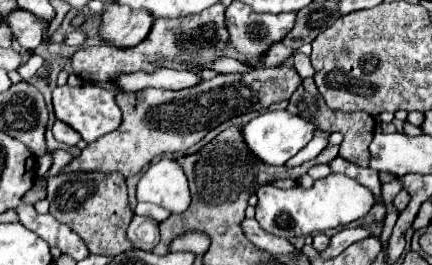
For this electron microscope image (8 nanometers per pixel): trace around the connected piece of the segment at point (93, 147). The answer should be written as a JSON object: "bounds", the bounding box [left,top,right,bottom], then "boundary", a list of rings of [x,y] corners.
{"bounds":[63,64,301,178],"boundary":[[[291,64],[277,68],[255,68],[245,74],[217,74],[185,90],[145,88],[139,94],[117,94],[123,122],[117,130],[87,144],[81,156],[73,158],[63,172],[121,172],[125,178],[135,176],[155,156],[181,152],[197,144],[211,128],[221,122],[251,112],[267,110],[271,104],[289,100],[301,84],[301,76]]]}

